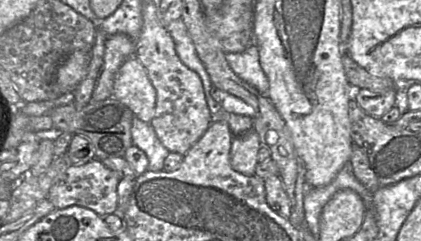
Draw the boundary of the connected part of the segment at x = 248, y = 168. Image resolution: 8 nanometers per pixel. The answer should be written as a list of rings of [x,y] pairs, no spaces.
[[[254,129],[235,136],[230,150],[232,168],[244,175],[254,175],[260,148],[261,140]]]

